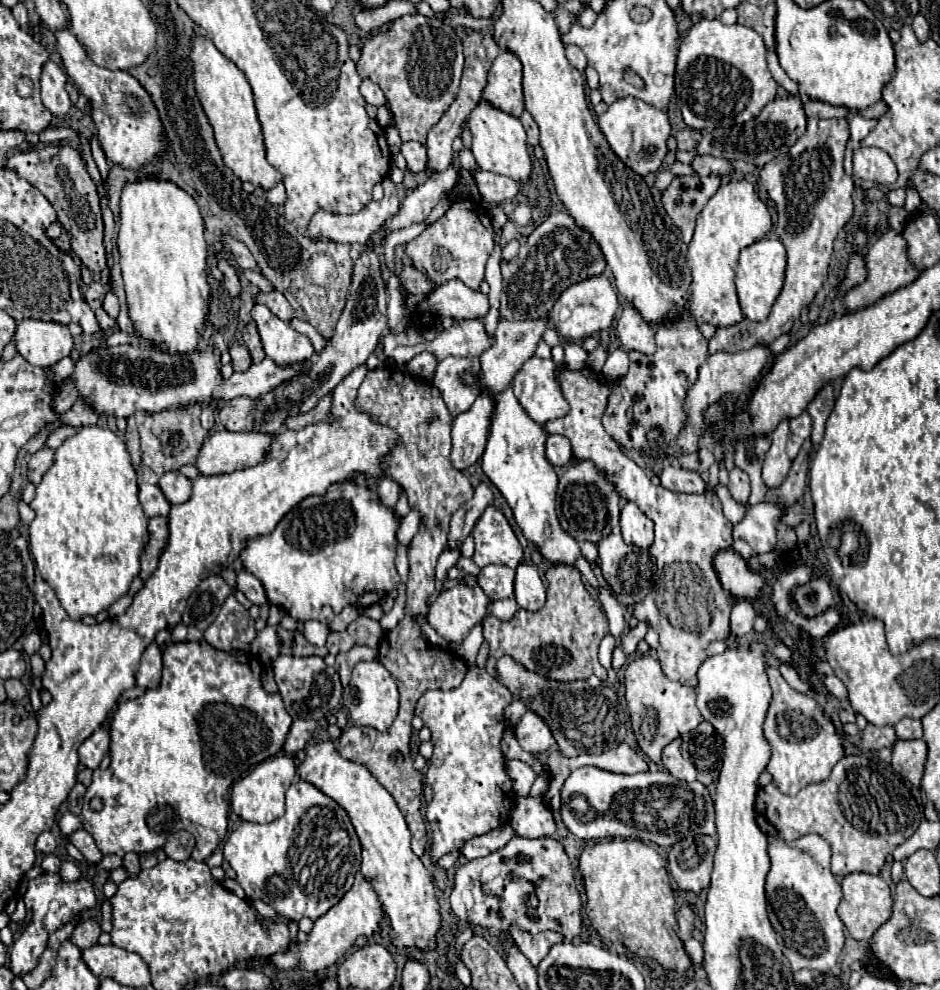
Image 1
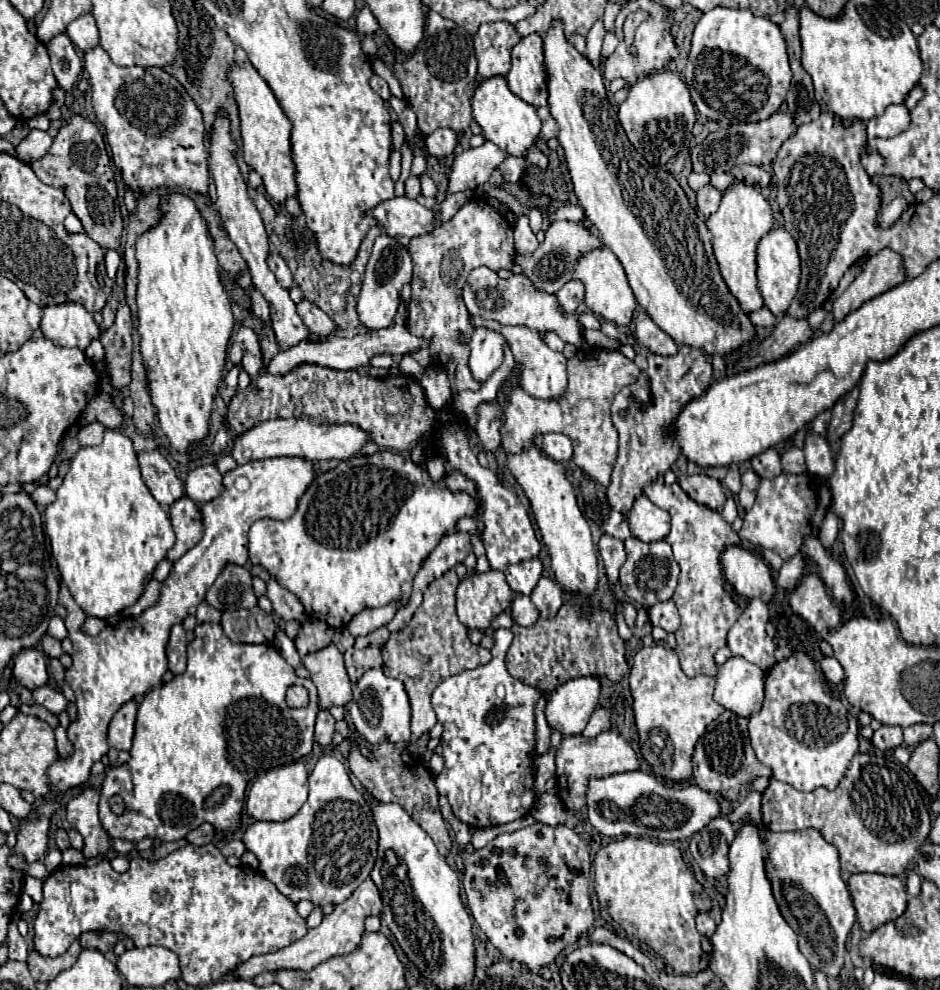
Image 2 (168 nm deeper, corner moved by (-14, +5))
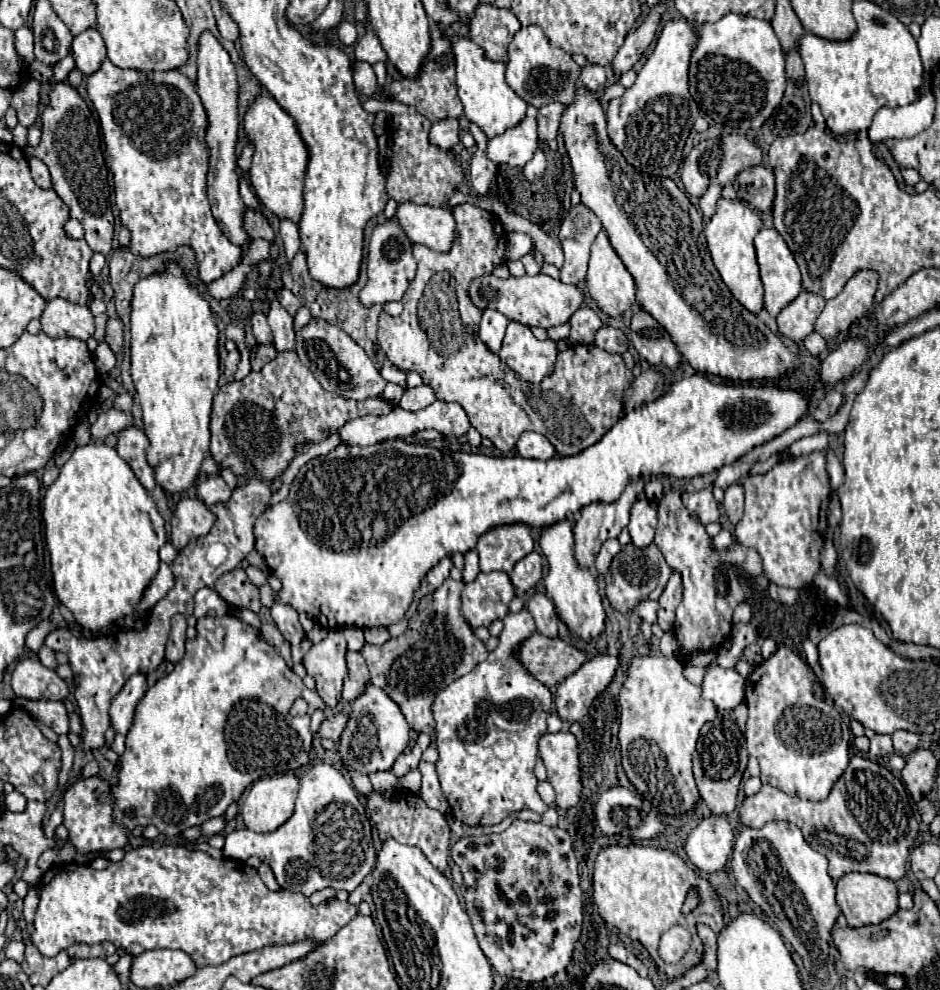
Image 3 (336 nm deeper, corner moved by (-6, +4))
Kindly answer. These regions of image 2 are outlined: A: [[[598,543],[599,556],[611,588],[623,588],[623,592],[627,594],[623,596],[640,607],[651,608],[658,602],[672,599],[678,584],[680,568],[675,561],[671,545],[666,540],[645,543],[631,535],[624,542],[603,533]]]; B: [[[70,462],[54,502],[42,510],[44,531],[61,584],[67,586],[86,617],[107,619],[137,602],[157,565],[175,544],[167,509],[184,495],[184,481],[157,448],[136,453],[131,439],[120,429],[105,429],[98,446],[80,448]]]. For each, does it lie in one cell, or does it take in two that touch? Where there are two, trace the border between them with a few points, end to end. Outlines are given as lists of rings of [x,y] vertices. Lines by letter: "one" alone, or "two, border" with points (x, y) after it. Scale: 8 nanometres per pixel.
A: two, border (624, 542), (626, 558), (619, 569), (618, 586)
B: two, border (137, 453), (136, 459), (146, 487), (167, 508)

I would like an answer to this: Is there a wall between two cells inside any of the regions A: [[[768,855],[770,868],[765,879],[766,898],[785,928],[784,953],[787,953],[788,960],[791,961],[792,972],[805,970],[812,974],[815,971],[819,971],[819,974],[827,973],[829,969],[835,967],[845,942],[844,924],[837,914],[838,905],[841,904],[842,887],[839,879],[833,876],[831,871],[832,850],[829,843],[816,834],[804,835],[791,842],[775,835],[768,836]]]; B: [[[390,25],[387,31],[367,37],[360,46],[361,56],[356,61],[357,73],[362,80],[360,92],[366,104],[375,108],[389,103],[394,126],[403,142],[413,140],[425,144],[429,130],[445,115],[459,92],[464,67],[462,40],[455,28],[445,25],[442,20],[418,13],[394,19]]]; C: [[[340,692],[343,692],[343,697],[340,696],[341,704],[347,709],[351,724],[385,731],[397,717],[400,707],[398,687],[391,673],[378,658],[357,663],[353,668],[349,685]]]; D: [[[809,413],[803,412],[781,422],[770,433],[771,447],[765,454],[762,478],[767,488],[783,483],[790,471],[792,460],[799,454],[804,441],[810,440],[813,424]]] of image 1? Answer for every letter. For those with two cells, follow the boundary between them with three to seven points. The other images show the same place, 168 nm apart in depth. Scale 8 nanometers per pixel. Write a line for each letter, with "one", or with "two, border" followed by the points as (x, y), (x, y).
A: one
B: two, border (362, 80), (365, 78), (372, 80), (383, 92), (388, 102)
C: one
D: two, border (788, 420), (789, 433), (785, 444), (785, 452), (791, 460)

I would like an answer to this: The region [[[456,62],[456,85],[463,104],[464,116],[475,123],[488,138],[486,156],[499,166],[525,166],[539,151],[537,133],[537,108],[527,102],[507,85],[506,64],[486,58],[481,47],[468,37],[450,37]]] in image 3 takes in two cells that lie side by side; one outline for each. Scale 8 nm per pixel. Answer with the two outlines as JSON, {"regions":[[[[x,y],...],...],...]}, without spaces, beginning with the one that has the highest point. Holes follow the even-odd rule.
{"regions":[[[[451,36],[450,40],[455,55],[458,96],[466,119],[475,123],[488,139],[502,135],[507,129],[521,124],[530,106],[507,85],[506,64],[487,59],[481,47],[468,37]]],[[[530,106],[521,124],[488,139],[485,150],[487,159],[497,166],[506,164],[523,168],[539,151],[536,116],[537,108]]]]}

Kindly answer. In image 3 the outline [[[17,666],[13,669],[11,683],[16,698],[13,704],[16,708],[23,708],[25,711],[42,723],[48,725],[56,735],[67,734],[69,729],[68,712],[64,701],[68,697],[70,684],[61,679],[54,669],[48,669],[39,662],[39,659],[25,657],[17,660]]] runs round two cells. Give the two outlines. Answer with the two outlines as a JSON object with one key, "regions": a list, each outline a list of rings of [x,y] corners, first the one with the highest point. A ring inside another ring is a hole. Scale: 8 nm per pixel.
{"regions":[[[[37,657],[17,660],[16,665],[10,681],[16,698],[65,701],[68,697],[70,684],[54,669],[45,667]]],[[[15,698],[13,704],[16,708],[23,708],[25,711],[42,723],[48,725],[56,735],[67,734],[69,729],[68,712],[64,700],[53,701],[49,699],[22,699]]]]}

